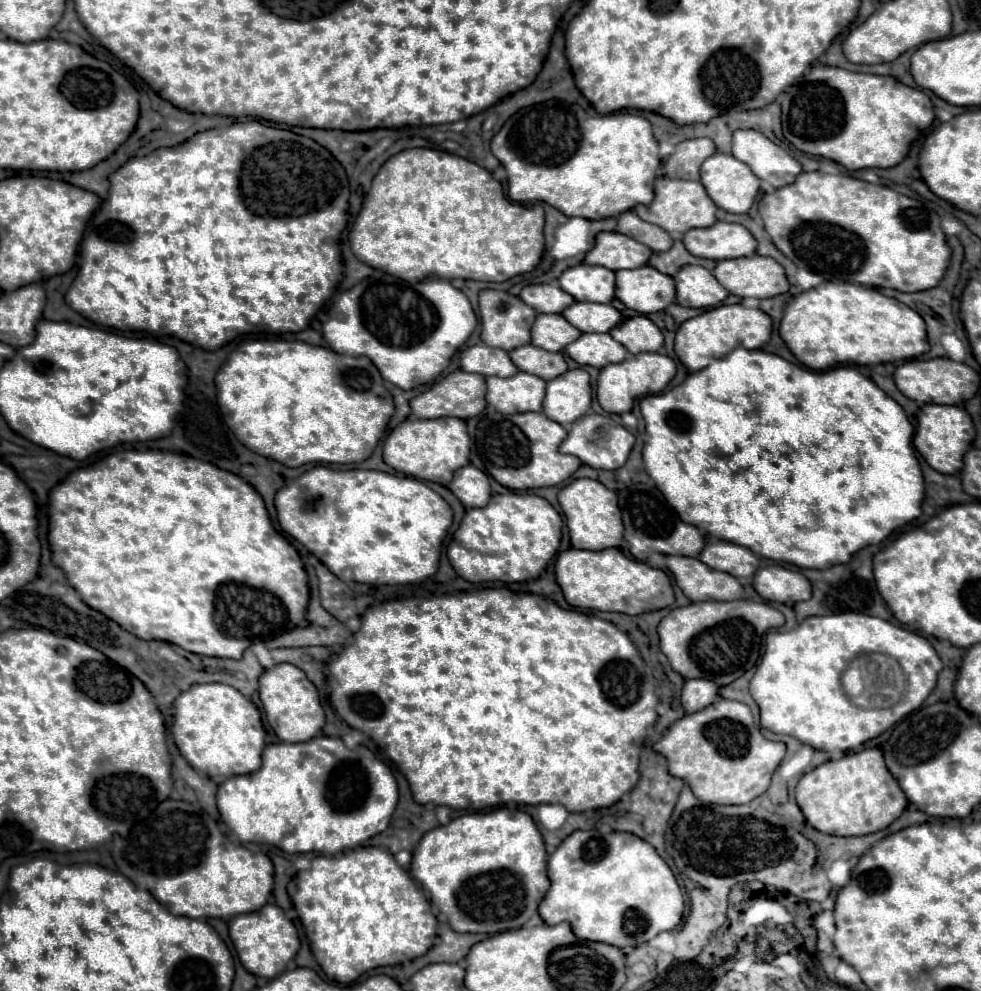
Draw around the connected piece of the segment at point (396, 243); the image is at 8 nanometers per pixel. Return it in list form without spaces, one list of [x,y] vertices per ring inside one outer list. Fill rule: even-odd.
[[[410,148],[410,150],[402,150],[400,154],[392,156],[390,160],[386,160],[382,164],[382,168],[378,170],[378,174],[372,180],[370,192],[366,194],[366,198],[362,202],[362,210],[360,210],[352,230],[348,234],[348,240],[350,240],[352,254],[360,262],[364,262],[372,268],[378,268],[386,274],[392,274],[404,282],[410,282],[410,284],[426,280],[426,278],[434,278],[434,276],[446,278],[446,280],[464,278],[464,280],[482,280],[482,282],[504,282],[516,274],[524,274],[524,272],[534,270],[536,264],[540,262],[540,256],[544,250],[544,208],[540,204],[526,206],[526,204],[518,204],[518,202],[508,200],[502,194],[500,182],[496,182],[486,168],[482,168],[482,166],[478,166],[466,158],[460,158],[456,154],[442,152],[442,150],[432,150],[432,148]]]

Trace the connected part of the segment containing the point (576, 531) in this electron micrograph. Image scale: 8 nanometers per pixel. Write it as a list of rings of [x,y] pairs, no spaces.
[[[576,478],[566,484],[558,492],[560,508],[566,516],[566,526],[570,532],[570,542],[574,548],[580,550],[604,550],[604,548],[618,548],[624,540],[624,526],[620,520],[618,498],[612,490],[592,478]]]

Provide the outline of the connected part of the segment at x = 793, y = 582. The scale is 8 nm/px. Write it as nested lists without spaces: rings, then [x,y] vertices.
[[[778,564],[758,568],[752,586],[768,602],[800,602],[812,596],[806,576]]]

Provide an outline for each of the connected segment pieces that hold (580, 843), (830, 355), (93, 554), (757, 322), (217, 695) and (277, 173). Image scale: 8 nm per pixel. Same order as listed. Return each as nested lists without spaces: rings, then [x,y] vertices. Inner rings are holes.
[[[596,830],[572,832],[548,858],[548,878],[552,886],[538,906],[540,918],[550,926],[568,922],[572,932],[582,940],[604,942],[616,948],[640,946],[660,932],[674,930],[682,922],[684,896],[674,872],[664,858],[658,856],[652,844],[630,832],[610,832],[606,836],[600,836]]]
[[[826,280],[820,286],[794,296],[794,300],[784,310],[784,318],[780,322],[780,338],[786,342],[788,350],[796,356],[796,360],[808,366],[810,370],[828,370],[834,368],[836,364],[850,364],[850,362],[862,366],[874,366],[884,362],[908,360],[926,354],[930,348],[926,342],[924,320],[912,308],[898,302],[896,298],[880,294],[876,288],[834,280]]]
[[[136,449],[112,452],[104,456],[98,464],[88,468],[78,468],[70,472],[62,482],[58,482],[48,494],[48,542],[52,550],[54,566],[62,568],[72,588],[80,594],[80,598],[90,606],[120,624],[124,630],[136,634],[142,640],[164,640],[170,644],[178,644],[180,648],[200,654],[200,656],[220,656],[220,658],[242,658],[242,652],[254,640],[270,640],[280,636],[282,632],[292,630],[294,626],[306,624],[306,606],[308,606],[308,582],[302,560],[298,552],[290,546],[290,542],[278,534],[270,522],[270,516],[264,508],[262,496],[238,480],[238,476],[230,472],[218,470],[210,462],[196,460],[187,454],[162,450]]]
[[[742,304],[716,306],[716,308],[702,312],[700,316],[690,318],[680,324],[680,328],[676,332],[674,352],[676,352],[678,360],[690,372],[698,372],[698,370],[706,368],[714,358],[722,358],[738,346],[744,346],[750,350],[762,348],[770,340],[770,332],[772,332],[772,318],[758,308],[744,308]]]
[[[192,684],[174,700],[172,736],[186,762],[208,778],[256,772],[262,764],[264,726],[258,708],[228,684]]]
[[[256,120],[238,122],[228,128],[214,128],[194,134],[180,146],[158,148],[142,158],[132,158],[110,176],[110,192],[100,210],[90,218],[84,238],[80,242],[78,274],[68,288],[66,304],[84,318],[114,330],[148,330],[174,334],[180,340],[204,350],[216,350],[243,334],[282,334],[300,332],[302,324],[308,328],[310,320],[336,292],[342,280],[340,262],[340,232],[346,228],[348,208],[348,180],[342,164],[318,142],[298,136],[290,130],[264,126]]]

